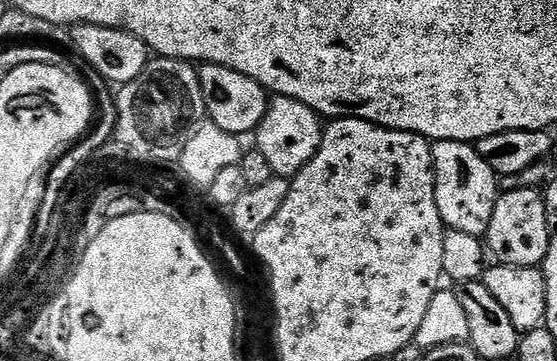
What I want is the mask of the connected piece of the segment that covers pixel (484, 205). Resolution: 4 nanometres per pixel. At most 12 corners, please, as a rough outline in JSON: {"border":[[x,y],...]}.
{"border":[[431,143],[444,228],[486,236],[500,176],[470,143]]}

